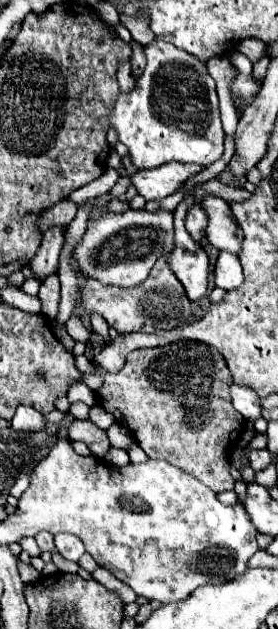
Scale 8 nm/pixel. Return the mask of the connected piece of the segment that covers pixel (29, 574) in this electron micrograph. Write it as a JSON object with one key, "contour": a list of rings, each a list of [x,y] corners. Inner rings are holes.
{"contour":[[[18,561],[18,567],[20,567],[20,577],[24,583],[36,583],[42,579],[42,575],[32,567],[32,565],[24,565]]]}

